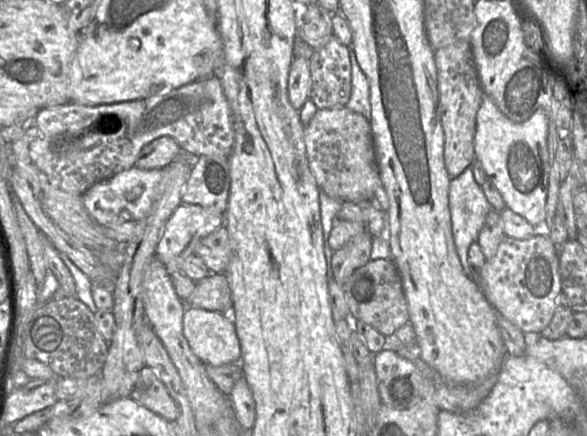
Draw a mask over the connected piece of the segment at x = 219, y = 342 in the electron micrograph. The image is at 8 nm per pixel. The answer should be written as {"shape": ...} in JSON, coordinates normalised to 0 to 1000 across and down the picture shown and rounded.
{"shape":[[[319,704],[312,727],[312,764],[329,810],[358,839],[409,833],[411,798],[395,727],[368,713]]]}

